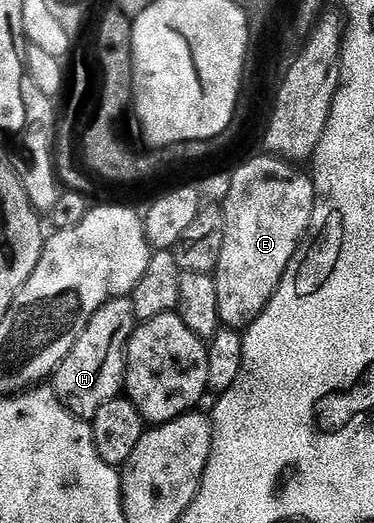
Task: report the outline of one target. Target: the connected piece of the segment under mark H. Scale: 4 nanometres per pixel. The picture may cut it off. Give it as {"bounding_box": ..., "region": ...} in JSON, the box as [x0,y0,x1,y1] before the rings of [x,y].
{"bounding_box":[50,297,137,420],"region":[[[131,297],[111,298],[86,324],[82,336],[70,348],[66,360],[55,367],[56,379],[50,382],[61,404],[76,418],[90,420],[106,404],[106,400],[121,397],[124,373],[128,363],[128,341],[137,328],[136,313]]]}

